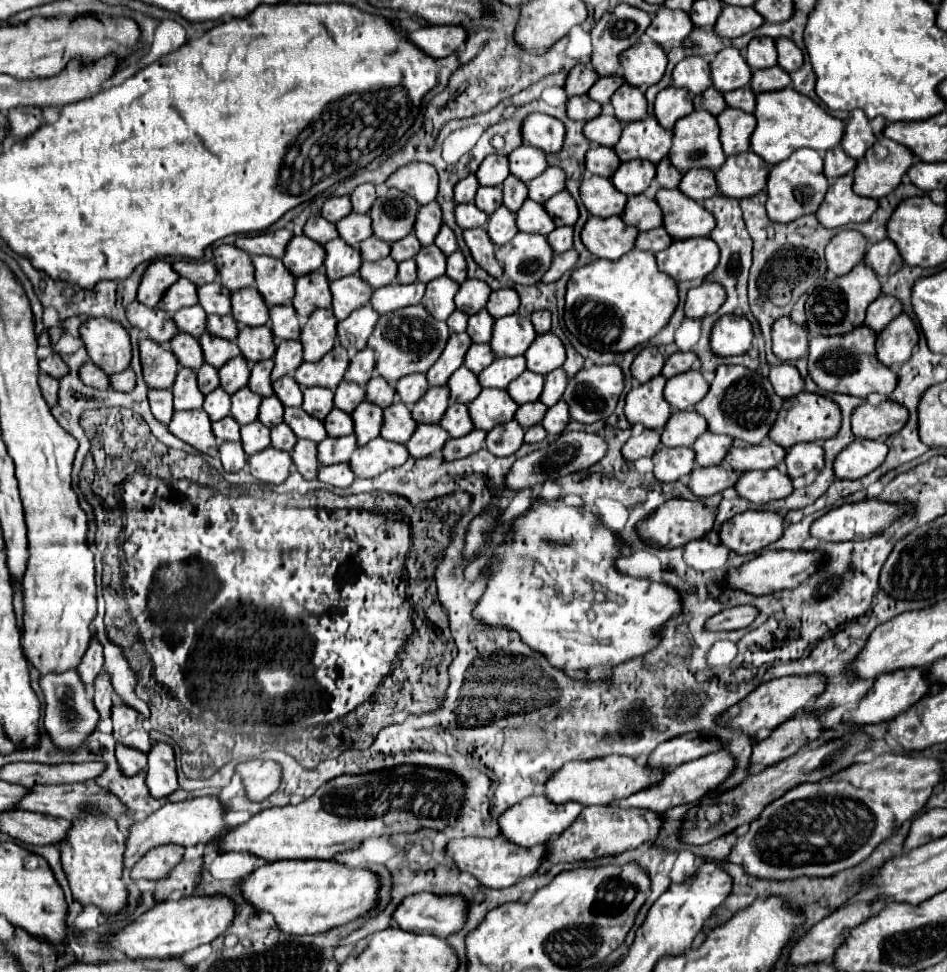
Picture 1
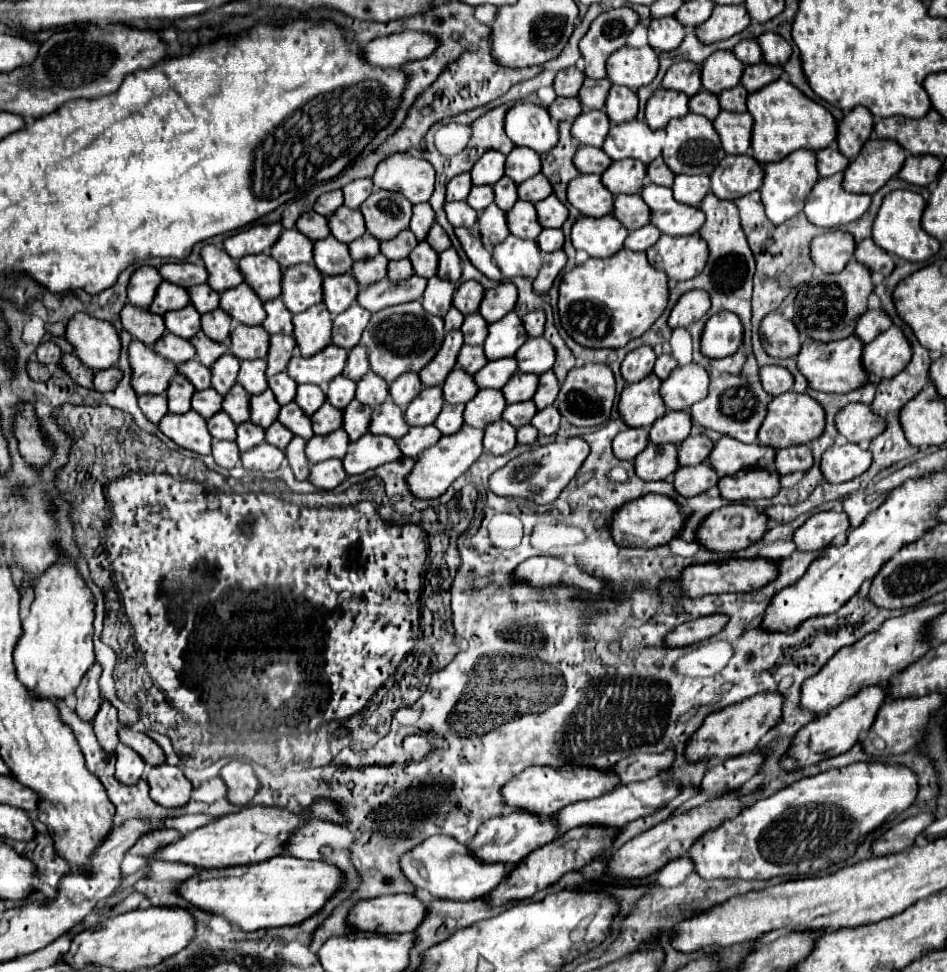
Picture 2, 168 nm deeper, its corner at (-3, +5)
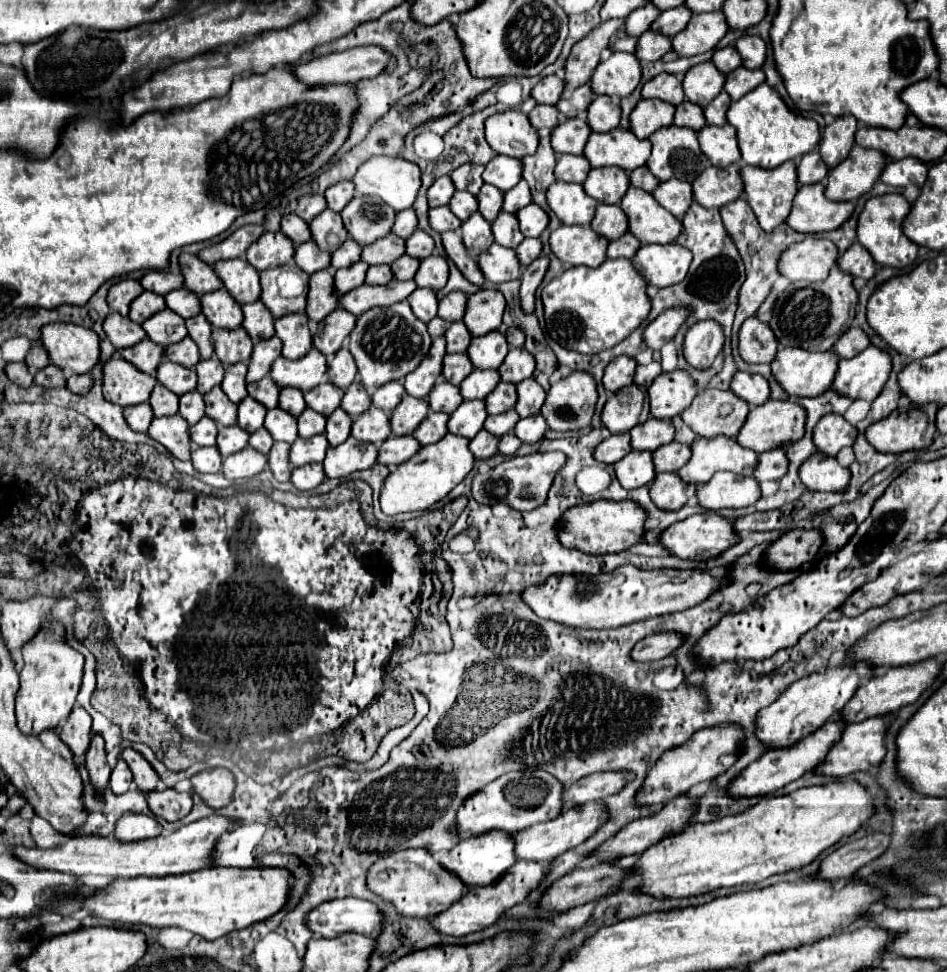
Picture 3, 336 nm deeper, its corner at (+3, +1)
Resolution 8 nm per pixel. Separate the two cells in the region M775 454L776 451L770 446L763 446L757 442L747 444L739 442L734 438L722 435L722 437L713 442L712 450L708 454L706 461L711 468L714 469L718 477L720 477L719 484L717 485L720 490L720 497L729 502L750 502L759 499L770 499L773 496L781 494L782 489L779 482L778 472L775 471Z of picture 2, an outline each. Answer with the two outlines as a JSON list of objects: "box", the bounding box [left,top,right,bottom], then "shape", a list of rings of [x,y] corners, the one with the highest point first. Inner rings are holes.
[{"box":[706,435,776,478],"shape":[[[722,435],[718,441],[713,442],[712,450],[708,454],[706,461],[718,474],[718,477],[723,478],[739,473],[740,470],[744,469],[775,470],[775,454],[776,451],[774,449],[770,446],[760,445],[758,441],[753,442],[753,444],[747,444]]]},{"box":[720,469,781,502],"shape":[[[744,469],[720,478],[720,497],[729,502],[750,502],[770,499],[781,494],[779,475],[775,470]]]}]

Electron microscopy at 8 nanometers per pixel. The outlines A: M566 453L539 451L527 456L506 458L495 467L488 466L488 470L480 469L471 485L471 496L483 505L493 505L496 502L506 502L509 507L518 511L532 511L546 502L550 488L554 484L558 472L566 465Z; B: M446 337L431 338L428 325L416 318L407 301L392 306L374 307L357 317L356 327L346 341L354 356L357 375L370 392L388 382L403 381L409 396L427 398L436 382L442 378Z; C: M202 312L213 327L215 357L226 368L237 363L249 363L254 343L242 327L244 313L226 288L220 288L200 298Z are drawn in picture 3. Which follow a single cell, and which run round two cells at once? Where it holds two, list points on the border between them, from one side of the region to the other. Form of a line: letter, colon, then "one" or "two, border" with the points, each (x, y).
A: one
B: two, border (432, 338), (429, 349), (422, 358), (422, 361), (403, 380)
C: two, border (213, 327), (227, 328), (241, 327)

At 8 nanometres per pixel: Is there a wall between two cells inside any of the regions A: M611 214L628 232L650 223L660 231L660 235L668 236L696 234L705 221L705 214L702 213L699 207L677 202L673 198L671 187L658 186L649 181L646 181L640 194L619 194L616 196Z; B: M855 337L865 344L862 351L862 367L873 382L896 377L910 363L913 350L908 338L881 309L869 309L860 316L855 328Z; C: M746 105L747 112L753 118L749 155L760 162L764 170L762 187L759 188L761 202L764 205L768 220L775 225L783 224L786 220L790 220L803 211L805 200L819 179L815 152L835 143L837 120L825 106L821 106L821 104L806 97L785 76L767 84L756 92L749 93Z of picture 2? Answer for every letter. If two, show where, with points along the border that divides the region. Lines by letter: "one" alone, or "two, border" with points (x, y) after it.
A: two, border (639, 194), (649, 210), (649, 222)
B: two, border (894, 324), (879, 334), (865, 345)
C: two, border (814, 152), (811, 149), (798, 148), (777, 161), (771, 161), (762, 165)

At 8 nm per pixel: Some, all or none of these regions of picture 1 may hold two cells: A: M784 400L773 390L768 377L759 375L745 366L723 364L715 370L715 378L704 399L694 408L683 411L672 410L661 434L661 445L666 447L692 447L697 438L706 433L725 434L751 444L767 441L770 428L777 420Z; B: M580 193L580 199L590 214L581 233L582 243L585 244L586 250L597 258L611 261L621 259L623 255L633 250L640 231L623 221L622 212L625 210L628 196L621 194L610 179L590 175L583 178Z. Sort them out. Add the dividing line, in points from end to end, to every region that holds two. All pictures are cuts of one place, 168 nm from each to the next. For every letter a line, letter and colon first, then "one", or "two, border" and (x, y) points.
A: two, border (694, 408), (705, 420), (708, 429)
B: two, border (590, 216), (595, 215), (603, 218), (611, 215), (621, 216)

